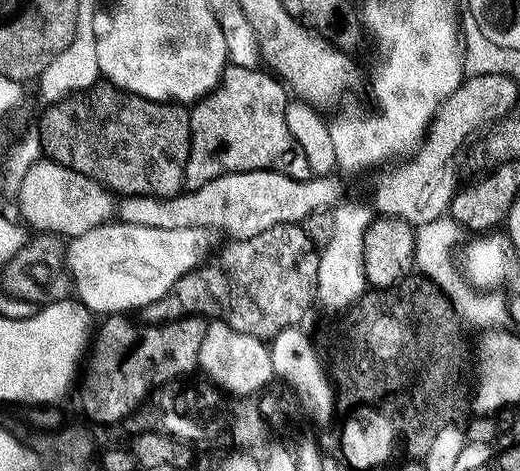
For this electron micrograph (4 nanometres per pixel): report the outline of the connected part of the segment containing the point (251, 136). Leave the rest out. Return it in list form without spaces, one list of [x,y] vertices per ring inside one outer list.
[[[224,66],[224,73],[210,92],[191,106],[188,126],[192,132],[186,159],[184,189],[196,188],[209,176],[208,165],[217,174],[269,169],[299,181],[313,176],[302,147],[286,127],[289,90],[283,80],[263,68]]]

